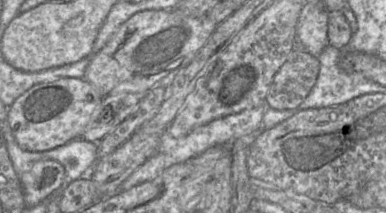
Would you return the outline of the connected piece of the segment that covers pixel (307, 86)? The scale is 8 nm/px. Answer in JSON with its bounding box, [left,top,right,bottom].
[265,48,319,110]

